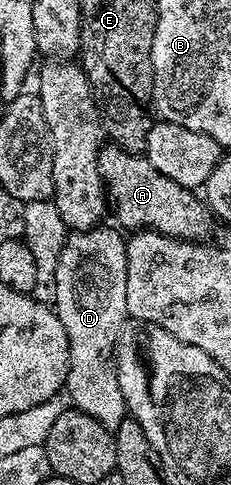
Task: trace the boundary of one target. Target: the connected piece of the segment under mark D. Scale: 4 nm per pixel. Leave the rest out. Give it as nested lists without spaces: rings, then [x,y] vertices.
[[[105,227],[74,231],[64,239],[61,256],[57,260],[53,309],[65,328],[65,336],[69,336],[69,372],[65,394],[71,397],[70,405],[81,413],[87,413],[113,432],[128,417],[125,396],[121,396],[121,384],[117,384],[115,371],[115,346],[119,343],[119,334],[129,318],[125,304],[127,246],[120,231],[117,233]]]

